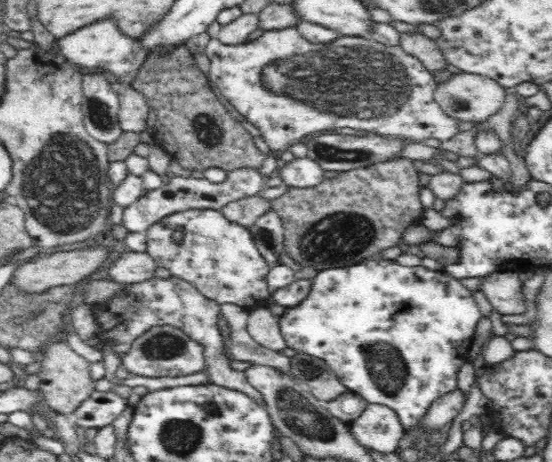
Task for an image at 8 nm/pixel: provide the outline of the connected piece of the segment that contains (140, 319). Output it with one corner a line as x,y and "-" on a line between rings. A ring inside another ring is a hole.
148,279
134,285
124,284
120,295
93,306
93,315
98,319
101,337
105,342
111,341
113,348
122,356
130,348
132,341
142,336
148,329
157,326
182,328
194,341
204,347
205,367
210,384
232,388
248,395
253,401
265,405
264,398
250,382
243,371
230,366
230,356
224,351
224,339
219,333
218,314
220,305
202,296
202,293
184,279

